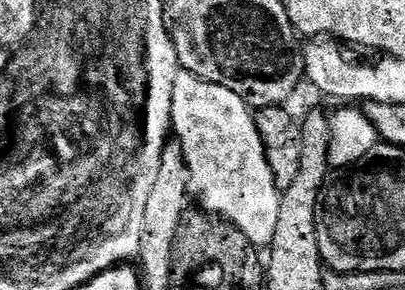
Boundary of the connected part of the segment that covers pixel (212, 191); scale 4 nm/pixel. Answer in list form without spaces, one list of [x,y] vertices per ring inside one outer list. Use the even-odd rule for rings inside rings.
[[[180,70],[176,74],[172,89],[170,123],[177,143],[182,145],[186,168],[190,171],[193,195],[198,195],[199,202],[203,204],[199,205],[207,213],[225,220],[227,224],[235,224],[251,245],[271,245],[280,213],[281,195],[266,157],[266,147],[258,133],[255,113],[250,105],[240,98],[240,94],[232,94],[232,90],[224,86],[216,86],[200,79],[196,74]]]

